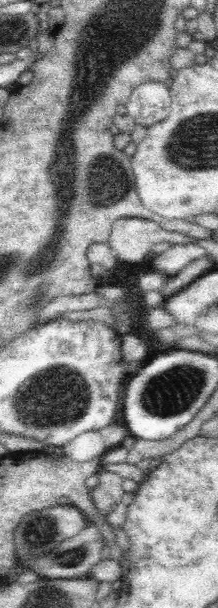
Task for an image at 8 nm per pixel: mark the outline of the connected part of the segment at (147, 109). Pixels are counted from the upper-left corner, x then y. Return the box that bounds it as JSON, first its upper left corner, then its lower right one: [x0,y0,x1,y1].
[127,82,172,127]

